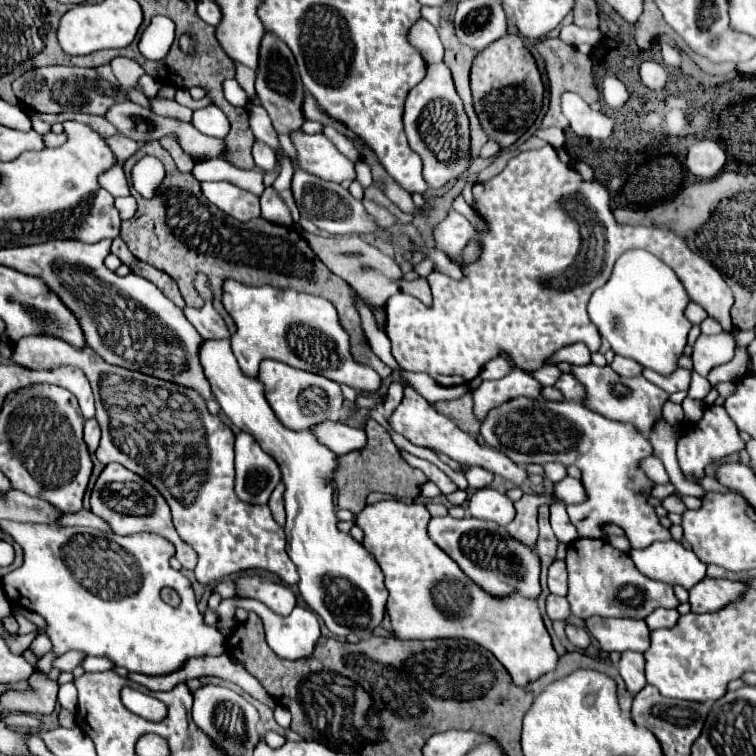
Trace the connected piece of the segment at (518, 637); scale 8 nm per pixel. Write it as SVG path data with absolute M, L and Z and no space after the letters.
M397 499L379 501L375 505L365 507L357 517L357 525L363 529L363 547L377 559L383 575L385 575L385 587L389 591L387 599L387 611L391 617L391 627L395 637L399 639L439 639L439 637L457 637L457 639L469 639L477 645L489 649L511 673L515 685L527 685L529 681L535 681L543 673L549 673L557 665L557 651L551 645L551 637L545 629L545 623L541 619L539 607L535 599L527 599L521 595L509 595L509 597L493 597L485 593L477 583L473 583L459 565L441 551L427 535L427 523L431 515L425 509L423 503L405 505Z

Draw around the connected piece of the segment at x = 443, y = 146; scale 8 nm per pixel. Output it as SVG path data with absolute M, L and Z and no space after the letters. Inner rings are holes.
M445 63L429 65L427 75L417 83L405 103L405 131L409 147L423 161L423 179L431 189L441 189L447 181L459 177L469 169L471 163L471 135L469 135L469 117L463 109L463 101L453 85L451 71Z

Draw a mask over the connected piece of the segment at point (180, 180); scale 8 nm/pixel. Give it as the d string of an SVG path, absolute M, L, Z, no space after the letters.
M145 143L131 159L123 163L125 175L130 179L130 173L135 161L139 161L143 155L155 155L165 165L165 179L163 185L157 189L153 199L143 199L137 195L137 191L130 186L130 192L137 199L137 213L121 223L119 237L127 243L129 251L139 259L145 261L161 271L165 271L177 285L179 291L189 307L195 307L195 289L193 279L197 273L205 273L209 281L209 289L213 295L221 295L221 283L223 279L237 279L241 283L251 285L275 285L283 289L297 289L313 295L321 295L329 299L337 313L341 325L351 335L351 349L357 349L357 341L361 341L361 351L351 351L361 363L371 365L383 379L391 375L391 369L371 351L367 337L361 327L361 317L357 311L357 305L353 301L355 289L341 281L341 277L333 275L321 259L311 251L307 241L291 227L281 227L275 223L265 221L263 217L257 217L249 223L237 223L235 219L225 219L225 213L221 209L215 209L211 205L201 189L199 181L195 181L191 175L181 173L177 167L173 167L171 155L159 145L159 143Z

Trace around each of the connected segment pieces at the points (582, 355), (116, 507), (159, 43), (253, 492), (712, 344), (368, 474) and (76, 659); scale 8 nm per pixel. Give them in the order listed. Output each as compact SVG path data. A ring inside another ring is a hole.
M575 343L575 345L569 345L569 347L561 349L553 357L549 357L549 361L545 361L545 365L557 365L561 361L571 363L571 365L585 365L585 363L591 361L591 354L589 349L587 349L587 345Z
M109 463L103 473L99 475L95 487L93 487L93 493L91 493L91 511L99 517L103 517L113 533L119 533L119 535L131 535L131 533L155 533L155 535L161 535L165 537L167 541L171 541L175 545L175 557L179 559L179 563L183 565L183 569L195 569L195 563L197 563L197 553L193 547L185 545L181 541L181 537L177 535L175 527L173 527L173 521L171 521L171 511L169 511L169 505L167 501L161 497L161 493L149 483L145 481L141 475L125 469L123 465L119 463Z
M153 17L139 39L139 51L145 59L161 61L175 39L175 25L169 17Z
M239 433L235 441L235 493L241 501L265 505L275 485L281 481L277 461L265 453L249 433Z
M727 333L699 335L691 355L693 369L705 377L715 367L715 355L721 357L721 363L727 363L733 359L733 353L735 353L735 343Z
M369 419L365 433L367 433L365 449L345 453L337 459L337 473L335 473L335 485L337 485L337 493L339 493L337 507L349 509L351 513L357 515L365 507L367 495L373 491L393 495L399 499L401 497L413 497L415 499L419 485L423 485L427 481L425 473L411 467L407 461L403 461L399 449L393 445L387 429L381 423L377 423L375 419Z
M71 651L71 653L65 653L61 655L53 667L57 669L67 669L67 671L73 671L77 665L83 663L83 659L87 657L87 653L77 653L77 651Z

